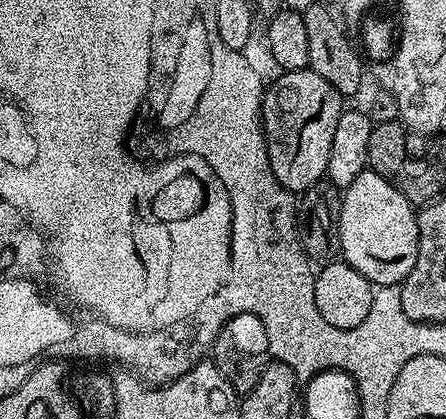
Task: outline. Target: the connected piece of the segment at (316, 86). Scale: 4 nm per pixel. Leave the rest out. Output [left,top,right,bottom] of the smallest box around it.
[263,67,344,194]

